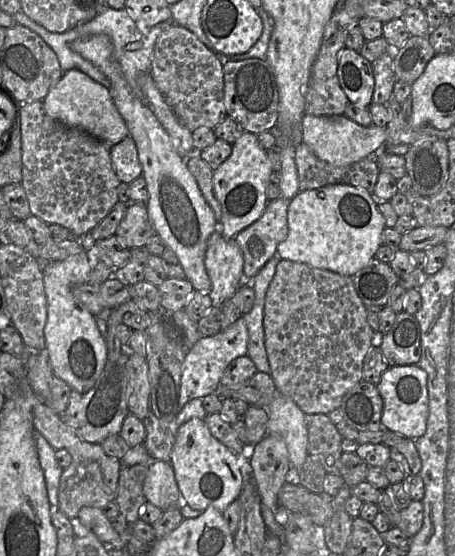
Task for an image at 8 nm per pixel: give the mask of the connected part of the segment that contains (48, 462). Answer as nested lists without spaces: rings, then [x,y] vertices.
[[[34,430],[34,440],[39,463],[44,472],[50,506],[59,509],[58,491],[60,478],[64,469],[58,464],[55,458],[56,450],[48,443],[45,437],[36,430]]]

